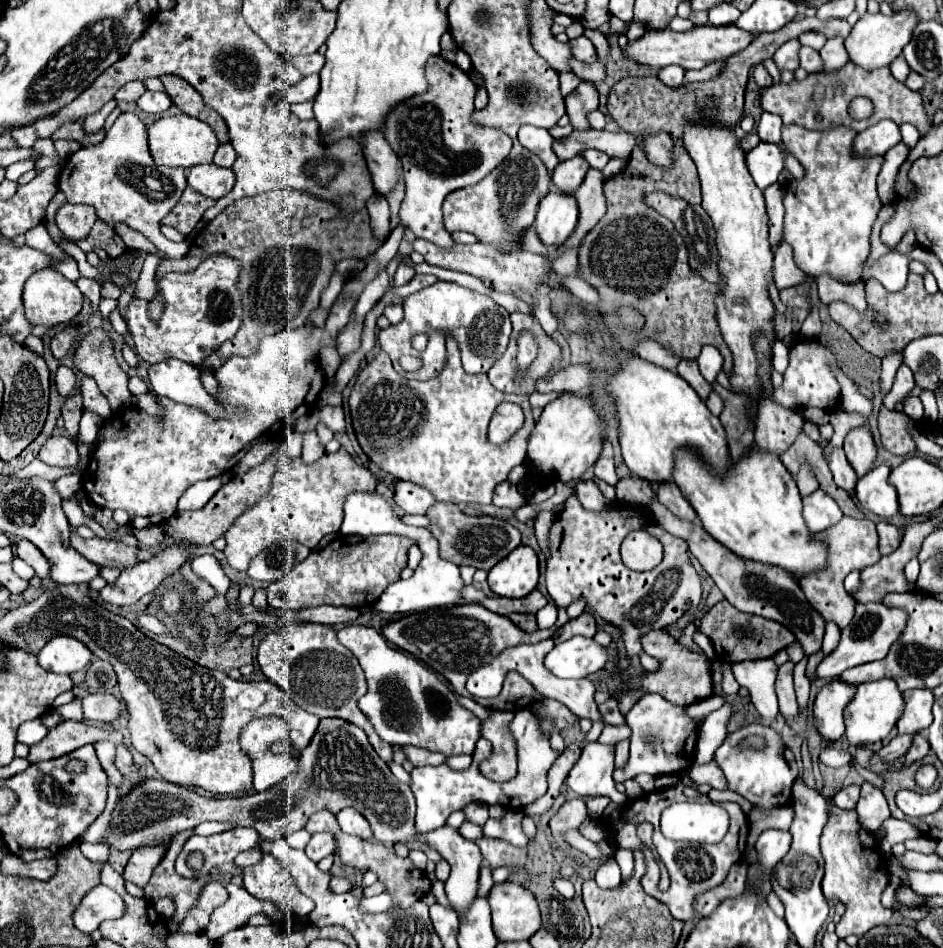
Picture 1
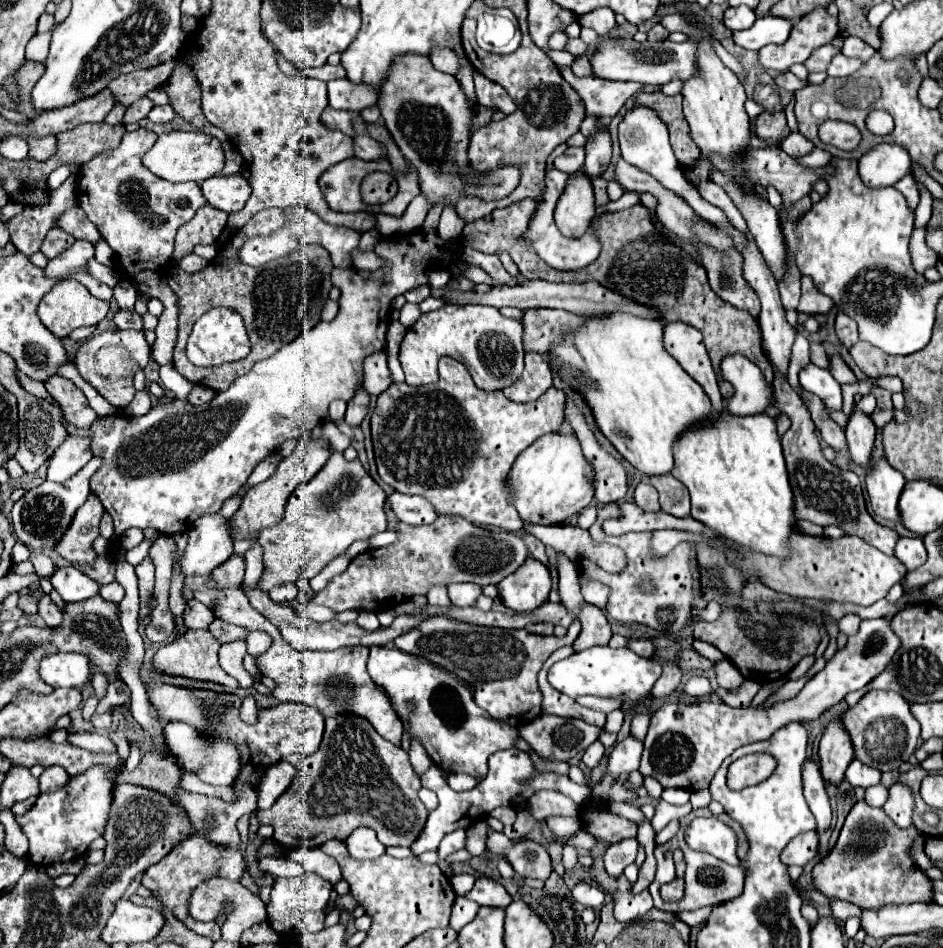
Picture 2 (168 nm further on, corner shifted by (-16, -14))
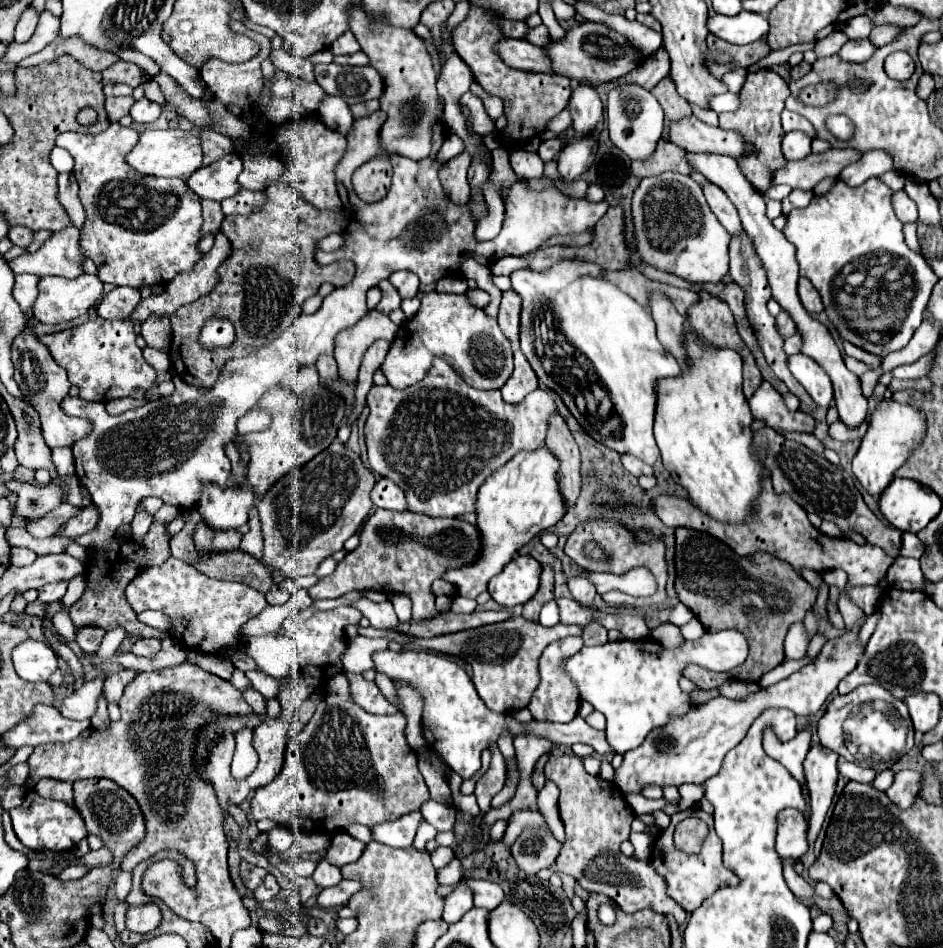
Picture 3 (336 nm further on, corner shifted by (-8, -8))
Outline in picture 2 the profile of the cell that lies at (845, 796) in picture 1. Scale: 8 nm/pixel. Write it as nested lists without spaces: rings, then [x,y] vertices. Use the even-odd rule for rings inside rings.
[[[874,785],[866,789],[866,797],[864,797],[872,807],[882,807],[888,799],[888,789],[884,785]]]

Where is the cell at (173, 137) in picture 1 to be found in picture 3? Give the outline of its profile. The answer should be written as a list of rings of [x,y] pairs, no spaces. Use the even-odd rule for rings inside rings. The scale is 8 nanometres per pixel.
[[[166,129],[166,131],[144,131],[136,147],[128,153],[126,161],[142,175],[188,179],[194,171],[202,167],[202,157],[204,153],[202,153],[200,137],[196,133],[182,129]]]

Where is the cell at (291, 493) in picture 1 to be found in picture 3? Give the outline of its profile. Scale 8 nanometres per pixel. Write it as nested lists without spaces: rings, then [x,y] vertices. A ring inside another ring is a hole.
[[[334,441],[318,457],[308,461],[308,465],[302,465],[300,469],[292,469],[290,473],[286,473],[262,497],[262,501],[258,501],[258,517],[262,523],[262,535],[264,535],[264,559],[270,565],[276,565],[290,579],[296,579],[302,575],[314,575],[318,565],[326,557],[340,551],[344,547],[344,541],[350,539],[368,517],[372,509],[370,491],[374,483],[376,483],[374,475],[362,465],[360,457],[338,441]]]

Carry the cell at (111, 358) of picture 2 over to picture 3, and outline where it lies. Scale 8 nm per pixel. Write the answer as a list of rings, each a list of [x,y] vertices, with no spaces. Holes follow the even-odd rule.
[[[102,317],[90,319],[76,329],[40,337],[48,345],[54,361],[66,369],[72,385],[80,387],[80,397],[106,403],[116,397],[128,397],[134,387],[150,389],[156,381],[156,371],[144,361],[142,349],[136,345],[134,325],[130,319],[108,321]]]

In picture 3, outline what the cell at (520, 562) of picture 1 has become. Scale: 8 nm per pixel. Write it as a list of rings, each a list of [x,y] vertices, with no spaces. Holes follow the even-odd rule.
[[[516,555],[504,571],[490,579],[492,599],[504,607],[516,607],[530,601],[538,591],[542,565],[530,555]]]

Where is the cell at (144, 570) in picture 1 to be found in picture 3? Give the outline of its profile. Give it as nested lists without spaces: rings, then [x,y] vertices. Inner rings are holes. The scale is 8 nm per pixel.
[[[204,485],[204,495],[196,507],[196,511],[202,515],[202,521],[214,529],[214,531],[230,531],[248,521],[250,509],[252,509],[254,493],[250,487],[226,487],[220,491],[216,485]]]

